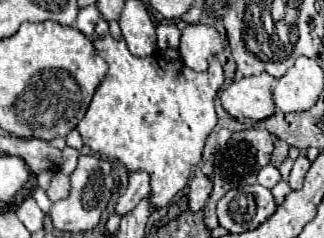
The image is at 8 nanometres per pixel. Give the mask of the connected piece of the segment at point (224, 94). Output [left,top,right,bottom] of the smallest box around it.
[220,72,276,120]

